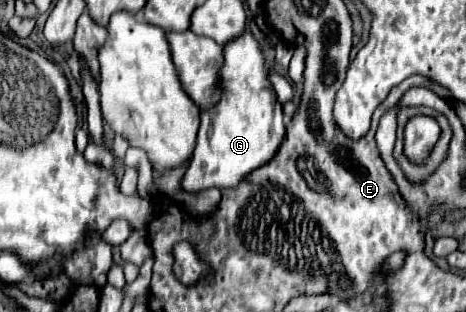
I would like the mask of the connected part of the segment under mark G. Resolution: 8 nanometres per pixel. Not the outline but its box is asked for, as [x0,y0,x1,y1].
[181,32,285,192]

